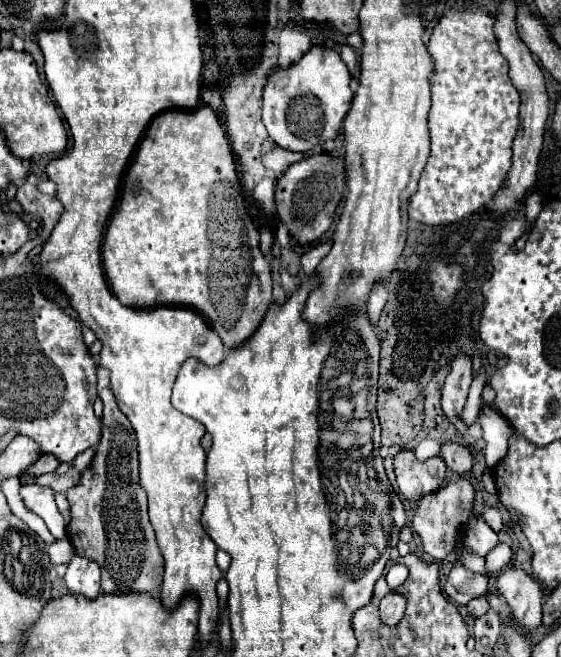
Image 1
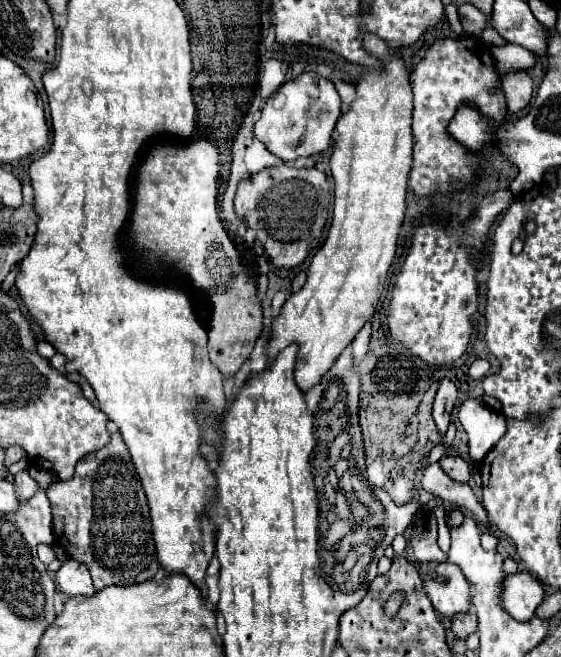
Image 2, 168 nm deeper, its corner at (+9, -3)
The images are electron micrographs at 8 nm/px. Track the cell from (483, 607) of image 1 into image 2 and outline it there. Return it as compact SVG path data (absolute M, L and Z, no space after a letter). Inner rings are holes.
M474 612L452 616L452 632L458 638L466 638L468 634L476 632L476 624L478 624L478 620L476 620L476 614Z

